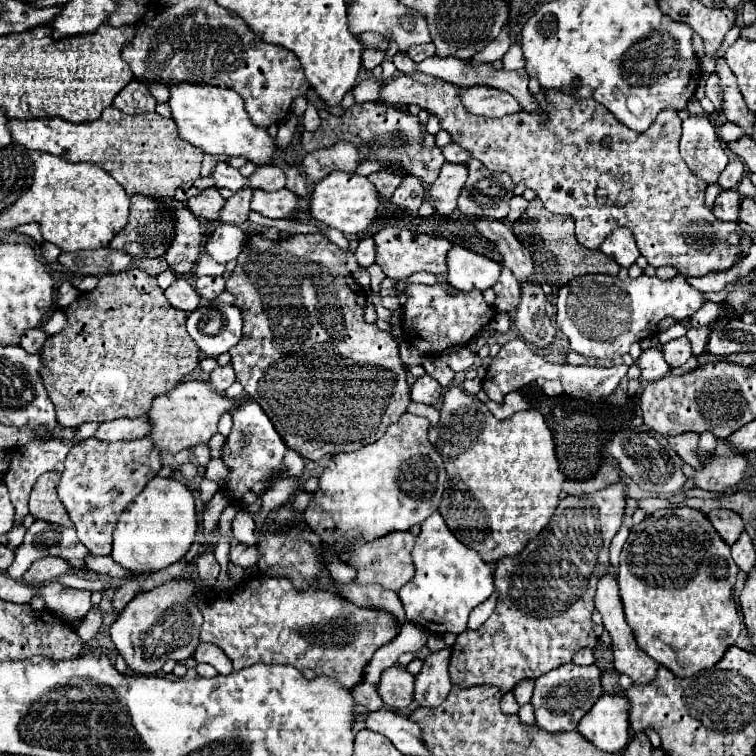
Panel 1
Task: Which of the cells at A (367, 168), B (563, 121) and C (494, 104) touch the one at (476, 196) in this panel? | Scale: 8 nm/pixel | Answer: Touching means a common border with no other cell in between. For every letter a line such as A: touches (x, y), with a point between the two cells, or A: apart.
A: apart
B: touches (494, 170)
C: apart

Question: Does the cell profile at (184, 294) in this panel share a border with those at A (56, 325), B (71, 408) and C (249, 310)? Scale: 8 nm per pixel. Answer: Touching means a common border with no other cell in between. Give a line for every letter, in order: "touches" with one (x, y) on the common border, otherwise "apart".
A: apart
B: touches (172, 305)
C: apart

